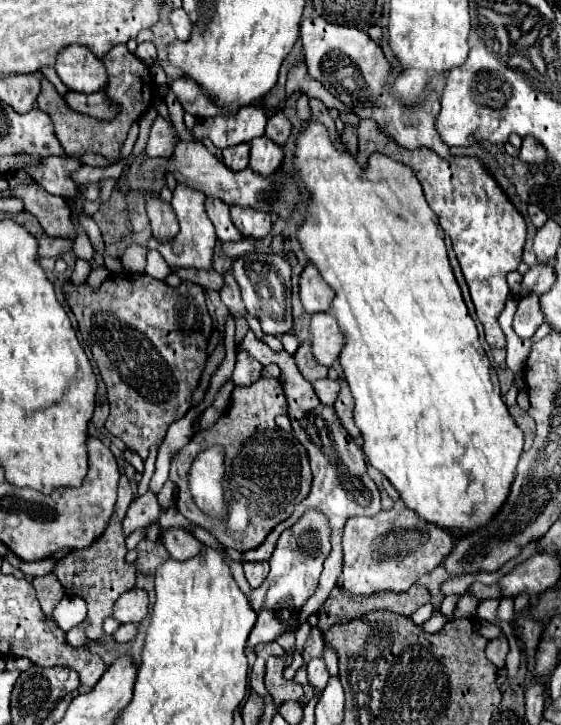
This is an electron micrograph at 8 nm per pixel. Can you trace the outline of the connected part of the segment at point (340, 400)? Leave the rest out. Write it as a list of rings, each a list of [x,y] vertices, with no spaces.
[[[339,379],[341,381],[341,391],[339,391],[339,397],[337,397],[337,401],[335,401],[335,413],[337,413],[337,417],[339,417],[339,421],[341,421],[341,425],[353,435],[353,437],[359,437],[359,429],[355,427],[355,423],[353,423],[353,397],[351,397],[351,391],[349,391],[349,385],[343,381],[343,379]]]

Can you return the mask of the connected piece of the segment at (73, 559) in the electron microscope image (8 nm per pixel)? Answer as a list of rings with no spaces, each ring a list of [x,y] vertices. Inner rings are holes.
[[[121,475],[115,511],[111,515],[105,531],[89,547],[85,547],[81,551],[71,551],[63,559],[59,559],[53,569],[53,573],[61,581],[67,595],[77,595],[77,597],[85,599],[85,603],[89,607],[89,613],[87,613],[87,619],[89,619],[87,637],[89,639],[97,639],[103,635],[101,623],[103,623],[103,619],[107,619],[111,615],[111,607],[113,607],[115,599],[121,593],[133,589],[133,585],[135,585],[135,565],[125,563],[127,549],[125,549],[125,537],[121,533],[121,521],[123,521],[131,501],[133,501],[133,495],[129,489],[129,479],[125,475]]]

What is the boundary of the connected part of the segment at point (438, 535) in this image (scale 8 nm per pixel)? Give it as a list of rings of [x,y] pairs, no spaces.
[[[399,499],[389,511],[379,511],[375,517],[353,517],[347,521],[343,533],[341,585],[357,595],[407,591],[451,553],[455,541],[455,535],[421,519]]]

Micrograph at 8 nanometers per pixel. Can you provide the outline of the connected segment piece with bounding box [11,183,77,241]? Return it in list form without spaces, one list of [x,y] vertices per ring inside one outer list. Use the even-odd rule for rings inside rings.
[[[17,185],[11,189],[13,197],[19,197],[25,203],[25,209],[37,217],[47,235],[73,239],[77,237],[77,229],[71,221],[71,211],[61,197],[47,193],[41,185]]]

